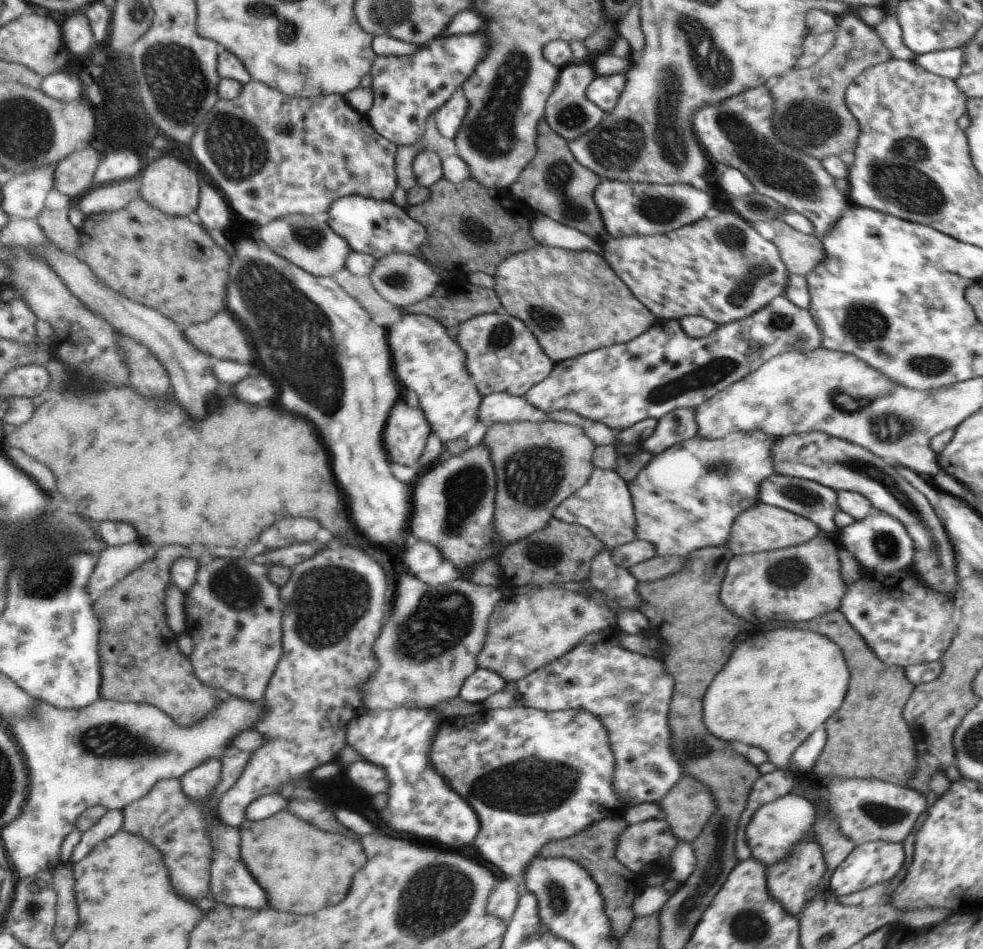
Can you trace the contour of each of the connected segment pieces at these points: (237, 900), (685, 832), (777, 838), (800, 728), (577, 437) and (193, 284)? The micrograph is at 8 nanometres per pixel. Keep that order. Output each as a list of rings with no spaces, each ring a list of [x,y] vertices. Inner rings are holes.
[[[220,816],[215,817],[215,825],[211,829],[211,837],[215,844],[211,896],[216,902],[225,903],[229,907],[244,906],[244,908],[258,908],[258,910],[270,908],[268,892],[256,882],[256,878],[250,874],[248,866],[242,862],[242,856],[240,856],[242,837],[240,836],[240,832],[240,828],[222,822]]]
[[[692,777],[681,782],[658,803],[679,840],[692,844],[705,830],[706,823],[717,810],[709,785]]]
[[[788,793],[776,800],[771,800],[753,812],[748,826],[748,843],[752,848],[752,856],[769,867],[782,857],[787,857],[793,846],[802,839],[816,839],[812,829],[814,807],[809,800]]]
[[[788,627],[752,634],[734,649],[725,668],[713,680],[704,698],[704,721],[719,739],[728,743],[737,740],[761,748],[777,769],[790,771],[789,760],[793,752],[838,712],[850,681],[851,672],[841,648],[821,633]]]
[[[514,421],[507,423],[496,423],[490,425],[484,435],[483,435],[483,444],[489,449],[491,456],[492,466],[494,472],[497,473],[497,494],[496,494],[496,516],[495,516],[495,531],[497,532],[497,539],[499,540],[499,546],[497,547],[497,552],[490,558],[487,559],[484,563],[473,567],[469,571],[469,576],[464,579],[461,575],[462,580],[474,581],[479,585],[494,585],[500,584],[501,578],[501,566],[499,565],[498,559],[501,555],[501,552],[505,549],[506,545],[521,539],[522,537],[532,535],[533,532],[542,530],[549,522],[550,518],[553,518],[553,512],[556,510],[557,506],[569,498],[570,495],[573,495],[579,488],[585,486],[590,478],[595,468],[594,464],[594,454],[598,448],[598,444],[595,444],[594,440],[590,438],[585,432],[585,430],[577,424],[568,424],[558,421]]]
[[[138,196],[118,212],[102,213],[87,219],[80,229],[82,246],[76,252],[96,266],[96,274],[120,295],[159,310],[183,329],[193,323],[212,320],[227,308],[231,254],[216,246],[214,238],[189,217],[175,217],[153,207]],[[114,250],[116,268],[100,272],[104,256]],[[156,264],[158,268],[152,266]]]

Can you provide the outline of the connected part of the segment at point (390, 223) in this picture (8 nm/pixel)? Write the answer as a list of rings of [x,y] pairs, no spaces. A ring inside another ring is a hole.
[[[350,195],[337,200],[327,212],[328,223],[346,240],[352,249],[362,251],[379,259],[393,252],[419,256],[420,248],[428,241],[428,229],[417,221],[407,207],[398,205],[394,199],[379,201],[366,195]]]

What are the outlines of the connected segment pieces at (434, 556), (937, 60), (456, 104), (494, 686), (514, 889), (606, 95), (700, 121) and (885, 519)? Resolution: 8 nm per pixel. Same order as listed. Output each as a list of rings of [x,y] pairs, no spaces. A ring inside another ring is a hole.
[[[404,536],[404,546],[406,546],[404,564],[406,564],[406,568],[410,568],[410,572],[414,572],[414,576],[432,572],[442,564],[443,556],[440,554],[439,548],[433,544],[426,541],[420,542],[412,536],[410,538]]]
[[[958,47],[918,55],[915,61],[931,73],[955,81],[961,75],[963,48],[964,47]]]
[[[458,90],[446,102],[445,106],[438,109],[435,114],[435,123],[440,137],[453,139],[461,128],[461,124],[468,114],[469,101],[463,91]]]
[[[478,666],[462,686],[459,697],[471,703],[483,703],[489,696],[500,692],[507,683],[499,673]]]
[[[502,880],[498,888],[494,888],[488,896],[488,912],[509,923],[521,899],[522,892],[525,890],[523,885],[510,880]]]
[[[625,74],[596,76],[590,83],[587,96],[602,109],[603,113],[609,113],[617,106],[621,92],[624,91],[625,82]]]
[[[766,86],[744,91],[720,104],[707,105],[702,109],[694,110],[694,128],[697,129],[697,135],[702,144],[706,145],[713,156],[714,162],[724,167],[738,169],[749,178],[760,194],[774,198],[782,204],[785,210],[796,211],[811,220],[815,226],[814,236],[822,238],[844,214],[847,200],[844,200],[844,195],[840,194],[840,190],[834,184],[835,178],[825,171],[821,161],[780,140],[773,128],[772,121],[773,98]]]
[[[872,510],[866,518],[854,521],[848,528],[839,528],[837,534],[842,546],[870,573],[878,573],[885,577],[896,575],[908,570],[916,557],[916,545],[905,525],[876,510]]]

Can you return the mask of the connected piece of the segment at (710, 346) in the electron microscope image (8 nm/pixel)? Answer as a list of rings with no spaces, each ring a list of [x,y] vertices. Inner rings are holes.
[[[782,294],[778,295],[778,300],[774,300],[774,304],[766,304],[766,308],[762,307],[741,321],[717,325],[712,334],[699,339],[690,337],[677,320],[658,320],[636,339],[599,348],[594,352],[585,352],[573,359],[557,363],[553,372],[532,387],[524,398],[545,413],[564,408],[576,412],[586,420],[605,424],[614,432],[624,431],[625,428],[633,427],[644,419],[658,420],[678,409],[695,409],[737,380],[744,379],[776,355],[792,350],[814,351],[820,346],[822,330],[816,318],[808,309],[796,306]]]

